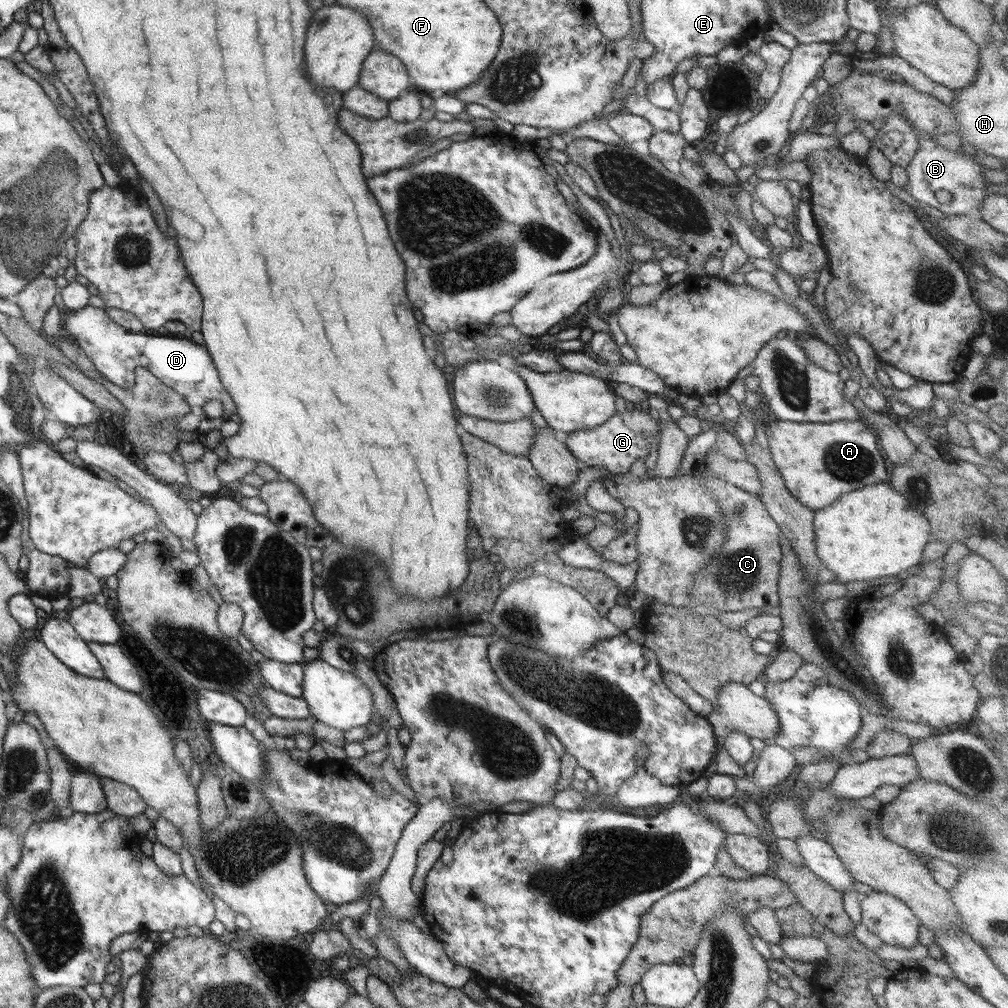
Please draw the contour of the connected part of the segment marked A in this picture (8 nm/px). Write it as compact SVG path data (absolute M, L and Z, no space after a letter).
M776 420L766 427L769 449L786 488L813 511L830 506L847 492L887 481L888 470L876 445L877 438L859 420L831 423Z

